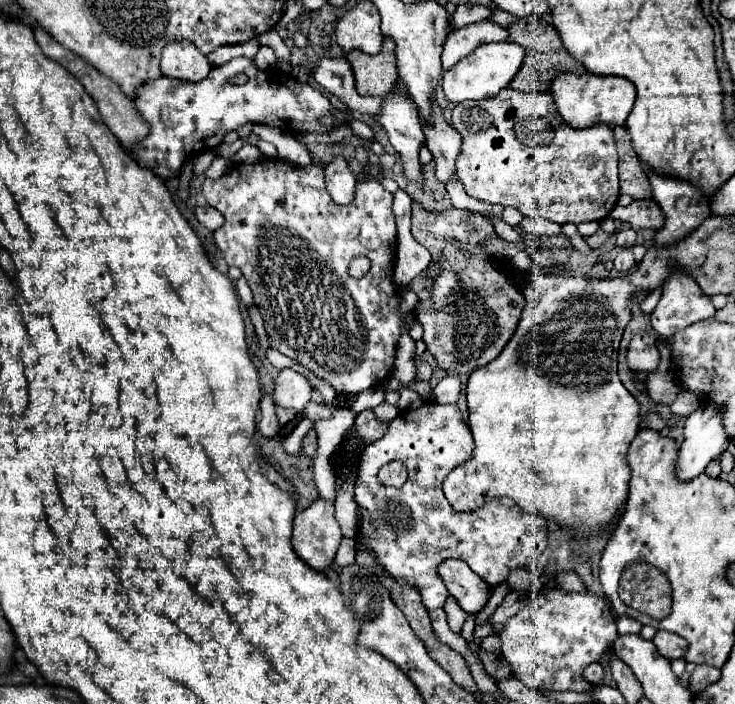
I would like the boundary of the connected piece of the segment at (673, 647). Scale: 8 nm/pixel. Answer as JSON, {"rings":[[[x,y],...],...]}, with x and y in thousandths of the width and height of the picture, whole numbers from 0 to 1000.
{"rings":[[[895,896],[887,911],[890,911],[893,922],[912,939],[931,933],[931,928],[936,922],[936,911],[920,899],[912,899],[912,896]]]}

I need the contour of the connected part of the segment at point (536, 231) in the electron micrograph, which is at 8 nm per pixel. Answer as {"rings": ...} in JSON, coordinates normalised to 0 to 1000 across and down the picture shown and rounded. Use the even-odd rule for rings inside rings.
{"rings":[[[713,311],[707,317],[707,325],[716,325],[724,334],[762,334],[765,331],[765,320],[756,320],[751,314],[740,314],[740,311]]]}

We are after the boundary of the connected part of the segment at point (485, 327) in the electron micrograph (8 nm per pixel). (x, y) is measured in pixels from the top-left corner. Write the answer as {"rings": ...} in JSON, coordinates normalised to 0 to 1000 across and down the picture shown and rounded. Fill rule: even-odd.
{"rings":[[[562,284],[559,317],[563,339],[585,357],[588,371],[601,379],[601,388],[615,385],[626,396],[626,413],[612,422],[612,430],[604,439],[588,436],[590,393],[582,393],[580,382],[561,396],[558,411],[569,419],[566,442],[569,456],[577,464],[574,482],[599,524],[618,527],[618,533],[639,533],[645,524],[659,521],[683,501],[707,456],[716,425],[702,385],[694,385],[702,379],[697,379],[694,374],[683,374],[683,379],[678,379],[678,371],[683,371],[686,365],[667,362],[661,357],[656,342],[672,334],[672,320],[653,303],[639,303],[631,297],[586,303]],[[588,453],[593,453],[593,459],[588,459]]]}

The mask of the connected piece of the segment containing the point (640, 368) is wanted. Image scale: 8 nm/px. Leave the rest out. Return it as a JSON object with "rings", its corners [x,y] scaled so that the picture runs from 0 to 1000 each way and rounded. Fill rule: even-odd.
{"rings":[[[871,473],[860,479],[860,487],[854,493],[854,524],[860,530],[876,530],[887,533],[895,527],[898,501],[893,496],[893,476]]]}

